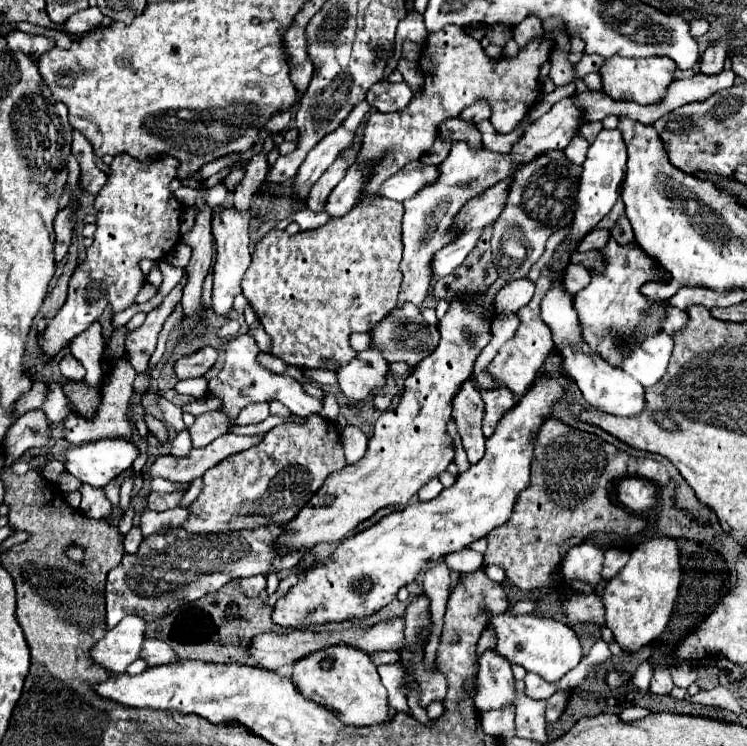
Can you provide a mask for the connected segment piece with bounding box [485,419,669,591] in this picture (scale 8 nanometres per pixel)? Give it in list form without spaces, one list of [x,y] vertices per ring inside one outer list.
[[[557,419],[543,421],[535,437],[531,483],[519,493],[509,521],[487,533],[485,563],[503,567],[513,585],[523,591],[533,591],[551,585],[551,575],[563,555],[589,533],[639,533],[647,525],[647,519],[625,511],[609,497],[607,485],[613,485],[621,477],[643,477],[663,487],[667,485],[669,473],[659,461],[631,457],[611,443],[591,433],[571,429]]]

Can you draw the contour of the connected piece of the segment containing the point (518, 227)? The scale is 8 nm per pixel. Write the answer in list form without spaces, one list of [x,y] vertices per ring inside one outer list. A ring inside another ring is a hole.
[[[551,151],[539,161],[521,167],[511,183],[505,207],[493,223],[493,265],[503,279],[523,279],[531,265],[543,255],[547,239],[567,227],[575,213],[575,195],[581,167],[573,165],[563,151]]]

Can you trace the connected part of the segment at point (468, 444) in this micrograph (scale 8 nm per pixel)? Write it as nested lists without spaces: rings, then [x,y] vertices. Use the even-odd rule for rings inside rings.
[[[471,381],[463,383],[459,395],[455,395],[453,421],[463,439],[463,449],[467,453],[469,465],[475,465],[485,453],[485,437],[481,431],[483,415],[485,415],[485,403],[481,399],[481,393],[473,389]]]

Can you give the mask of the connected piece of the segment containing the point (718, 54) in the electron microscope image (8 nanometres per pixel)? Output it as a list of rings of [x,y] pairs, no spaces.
[[[721,37],[717,41],[711,41],[705,49],[705,53],[701,55],[701,73],[707,75],[715,75],[723,71],[723,63],[729,51],[729,39]]]

